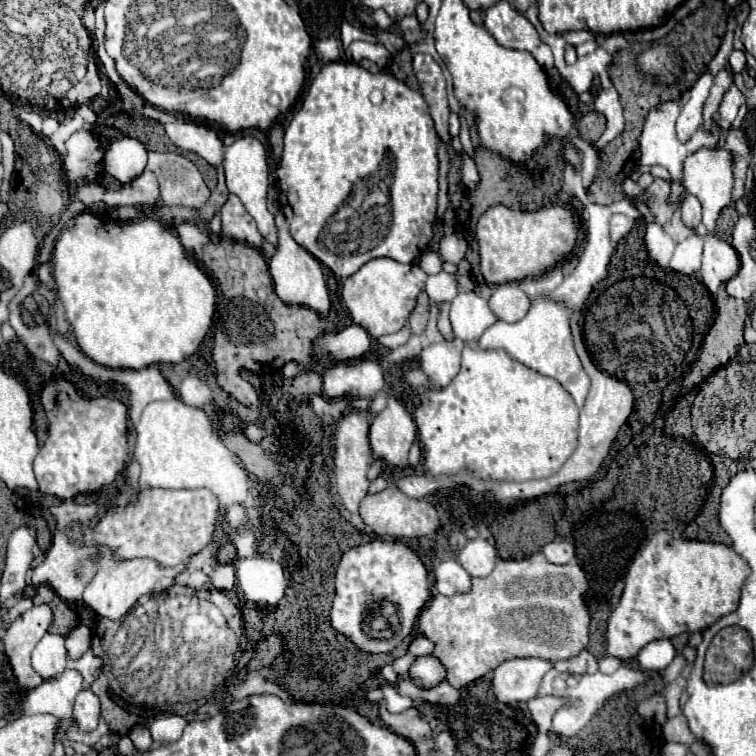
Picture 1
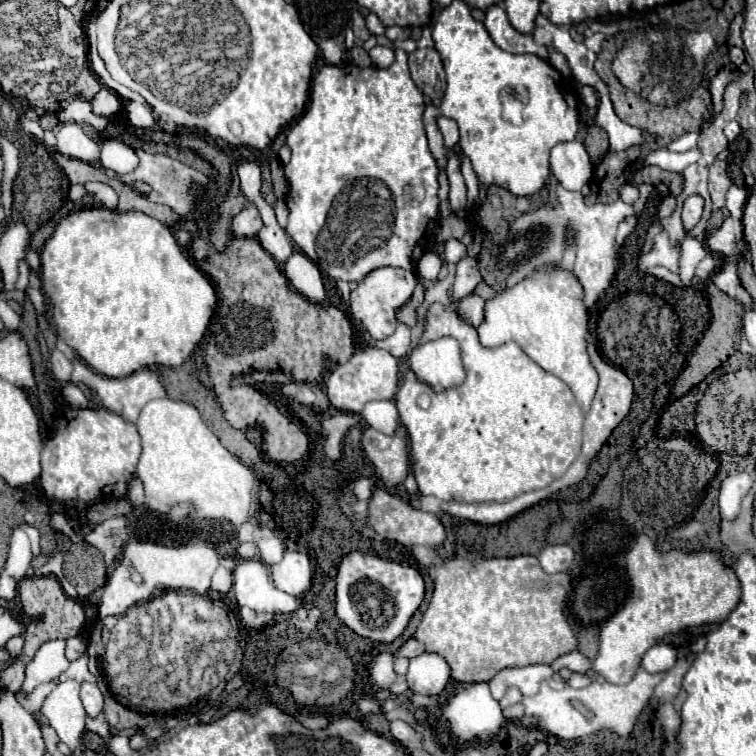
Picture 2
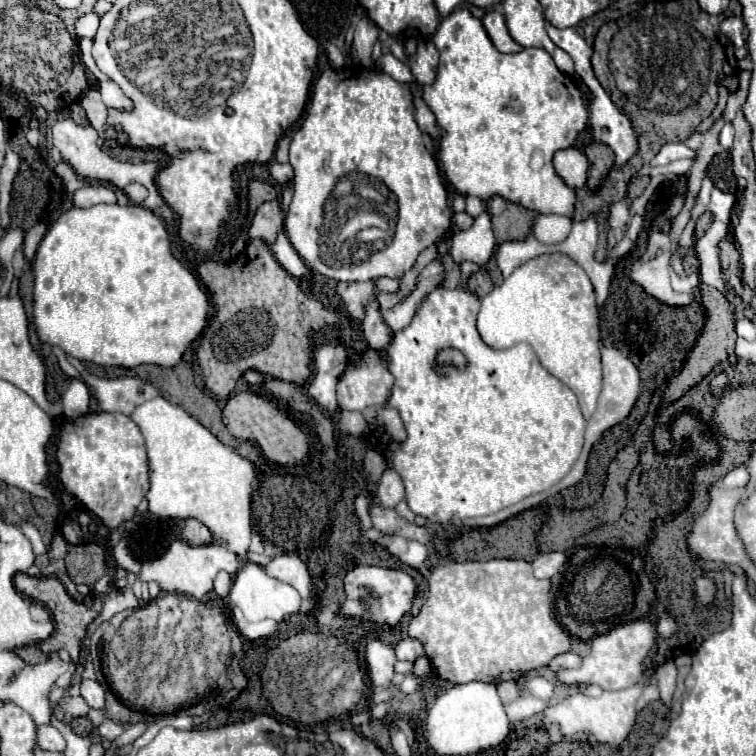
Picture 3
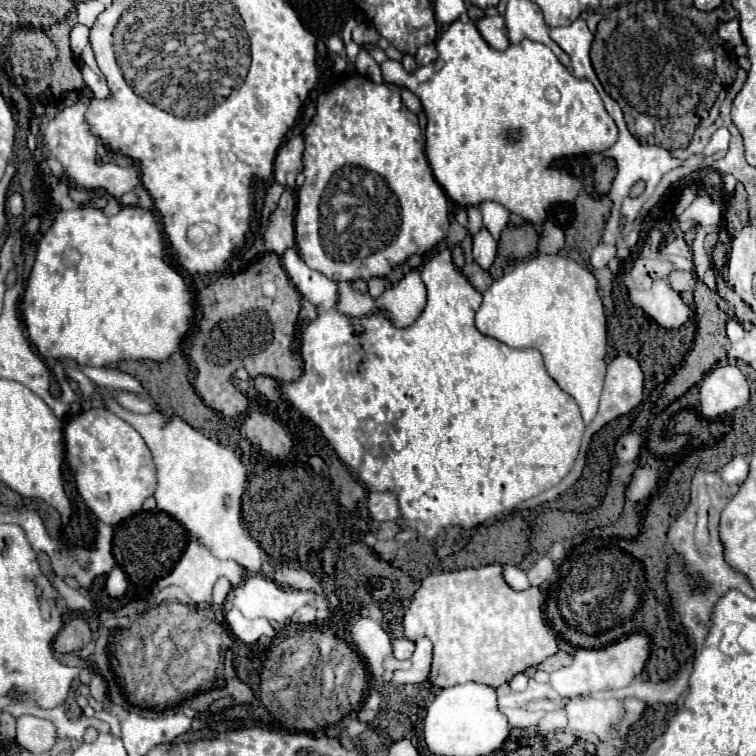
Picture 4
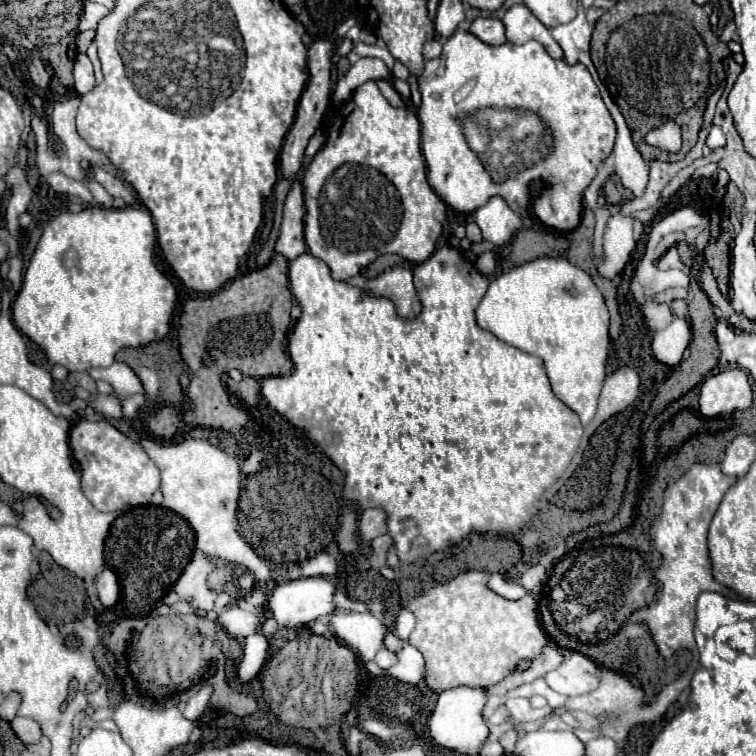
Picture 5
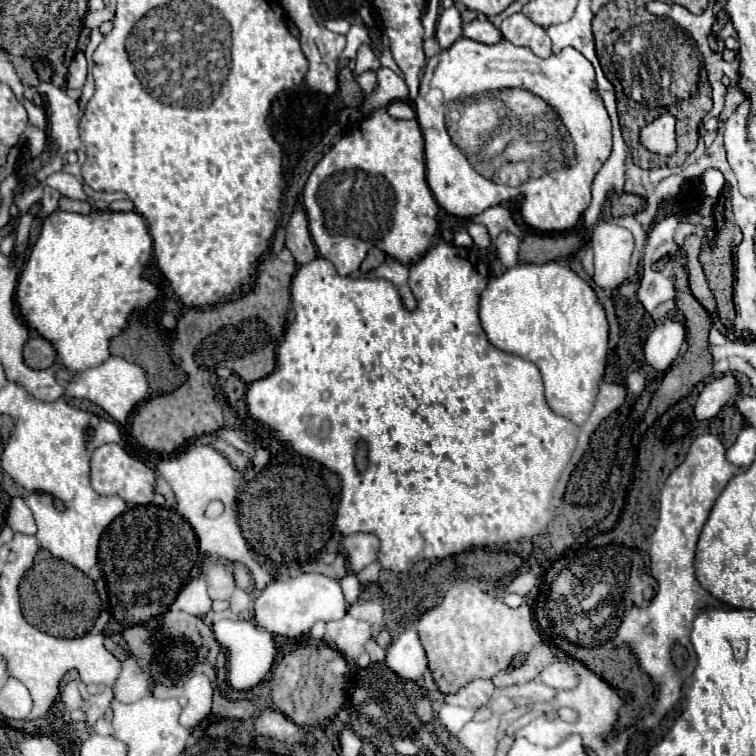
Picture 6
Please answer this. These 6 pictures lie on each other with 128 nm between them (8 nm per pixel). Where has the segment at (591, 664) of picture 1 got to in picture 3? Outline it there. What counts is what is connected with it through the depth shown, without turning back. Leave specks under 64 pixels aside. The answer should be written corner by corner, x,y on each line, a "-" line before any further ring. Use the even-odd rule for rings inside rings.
564,652
564,654
556,656
556,658
552,658
550,664
548,664
548,668
550,668
552,672
564,670
564,668
578,668
578,666
580,666
580,660
582,660
582,658
580,658
578,654
574,654
574,652

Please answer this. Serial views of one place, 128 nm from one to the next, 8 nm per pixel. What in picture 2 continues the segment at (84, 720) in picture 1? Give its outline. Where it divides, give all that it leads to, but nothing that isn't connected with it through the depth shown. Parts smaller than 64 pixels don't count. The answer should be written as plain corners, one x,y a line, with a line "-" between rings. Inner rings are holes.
82,682
80,698
84,702
84,708
86,708
88,716
98,716
102,712
102,692
100,692
98,684

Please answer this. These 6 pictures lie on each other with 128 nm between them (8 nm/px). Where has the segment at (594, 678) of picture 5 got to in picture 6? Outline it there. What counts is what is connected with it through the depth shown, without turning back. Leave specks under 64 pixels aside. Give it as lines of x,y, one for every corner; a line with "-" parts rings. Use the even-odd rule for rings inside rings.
552,662
540,672
540,680
554,690
568,690
576,686
576,672
572,662

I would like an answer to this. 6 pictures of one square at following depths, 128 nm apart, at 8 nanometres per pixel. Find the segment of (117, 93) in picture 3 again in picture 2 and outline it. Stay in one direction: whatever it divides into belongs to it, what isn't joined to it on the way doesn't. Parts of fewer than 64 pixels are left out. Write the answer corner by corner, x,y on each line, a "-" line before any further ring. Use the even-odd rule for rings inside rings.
122,100
120,108
122,108
122,112
126,112
128,120
130,120
136,128
144,128
144,130
146,130
146,128
150,128
150,126
154,124
152,112
150,112
144,104
140,104
140,102
136,102
136,100

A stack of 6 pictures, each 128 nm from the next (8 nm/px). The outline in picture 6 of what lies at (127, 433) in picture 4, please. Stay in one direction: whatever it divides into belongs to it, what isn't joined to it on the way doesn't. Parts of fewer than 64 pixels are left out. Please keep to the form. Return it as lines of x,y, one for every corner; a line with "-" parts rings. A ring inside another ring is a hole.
106,444
94,450
92,456
92,488
102,496
120,496
130,504
150,504
154,498
154,472
130,456
120,444

